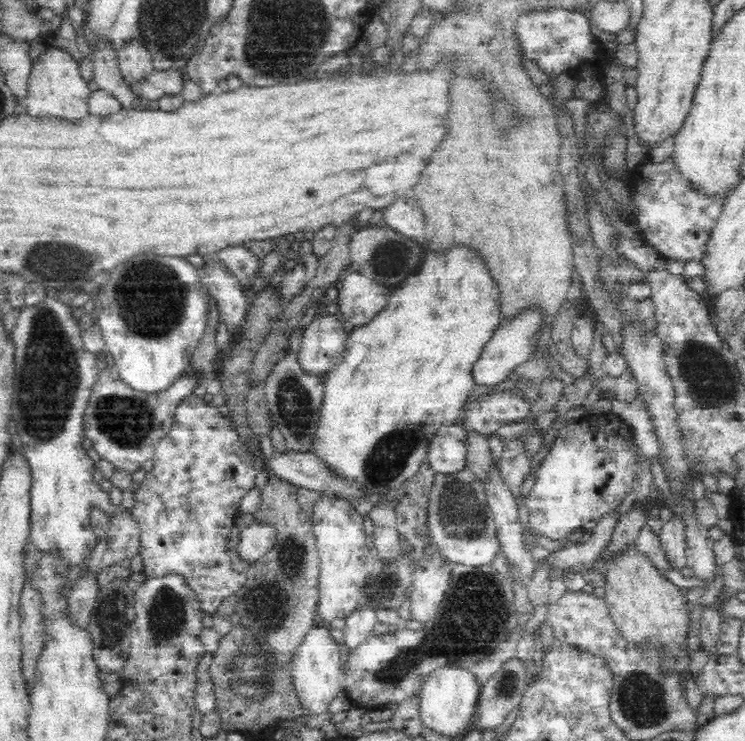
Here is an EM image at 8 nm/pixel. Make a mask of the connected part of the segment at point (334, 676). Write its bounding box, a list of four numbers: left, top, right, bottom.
[293,628,344,718]

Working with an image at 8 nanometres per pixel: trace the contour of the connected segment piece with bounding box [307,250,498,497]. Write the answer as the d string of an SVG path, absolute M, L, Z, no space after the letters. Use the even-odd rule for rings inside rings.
M450 250L446 260L437 258L435 254L428 252L423 268L418 274L410 276L402 282L402 287L391 294L388 306L377 312L368 323L354 327L348 334L344 358L335 364L332 370L327 371L327 375L321 379L322 394L316 407L316 420L314 420L316 429L310 433L309 450L307 451L323 463L329 476L335 482L343 482L343 484L347 484L347 488L353 488L360 495L366 497L394 495L404 480L409 479L418 470L434 429L438 426L454 424L457 421L460 405L471 394L473 388L469 366L479 355L481 346L492 336L498 320L497 302L495 302L497 292L495 292L494 285L490 284L486 272L482 272L484 268L474 262L478 262L478 260L477 258L474 260L474 256L470 256L470 252Z

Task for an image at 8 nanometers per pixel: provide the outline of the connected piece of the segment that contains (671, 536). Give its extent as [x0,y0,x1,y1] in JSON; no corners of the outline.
[658,518,688,572]

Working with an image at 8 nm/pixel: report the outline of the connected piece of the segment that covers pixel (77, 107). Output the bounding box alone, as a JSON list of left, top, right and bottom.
[27,46,91,127]

